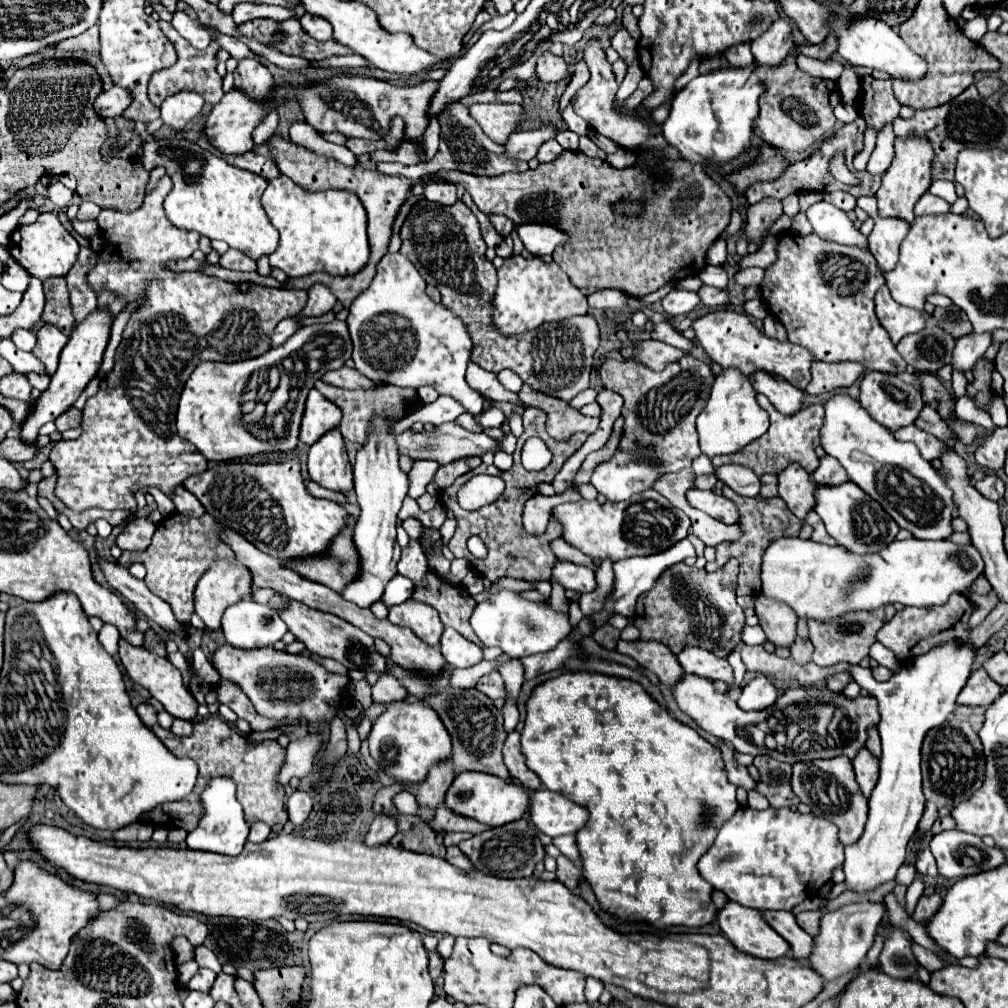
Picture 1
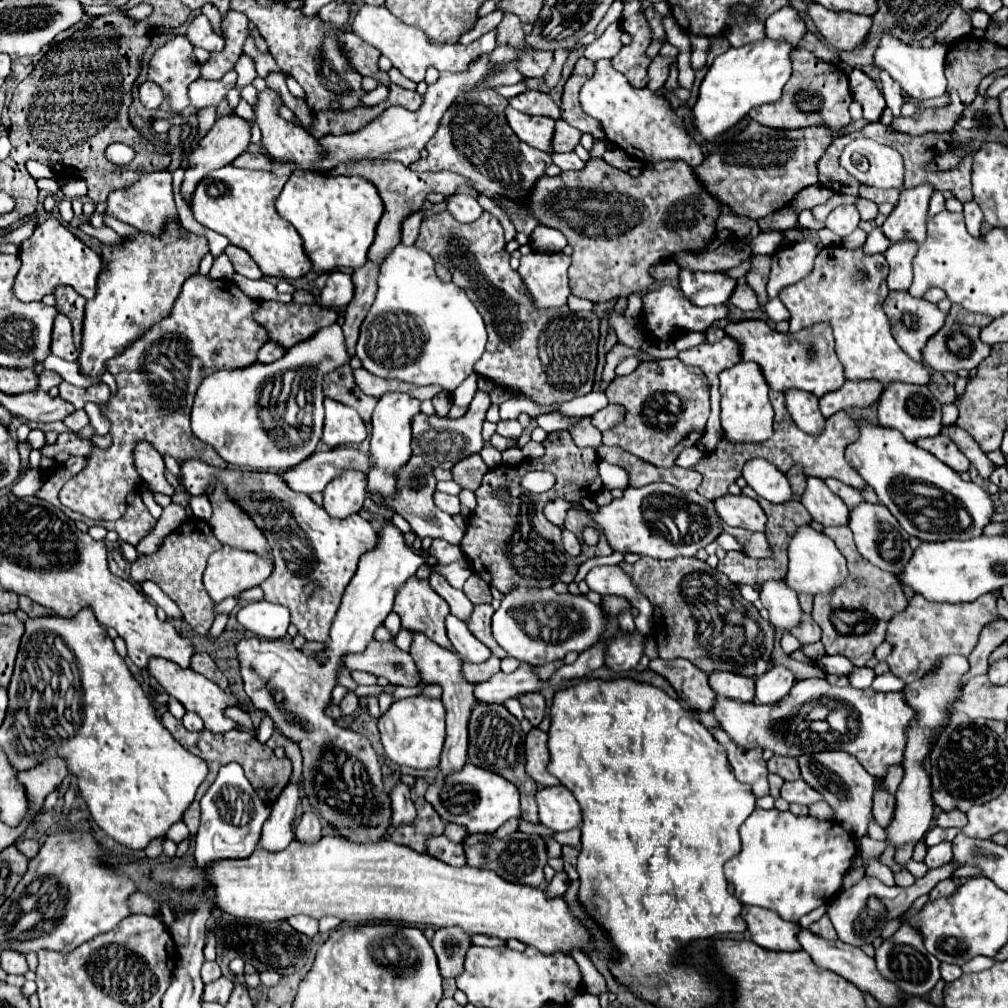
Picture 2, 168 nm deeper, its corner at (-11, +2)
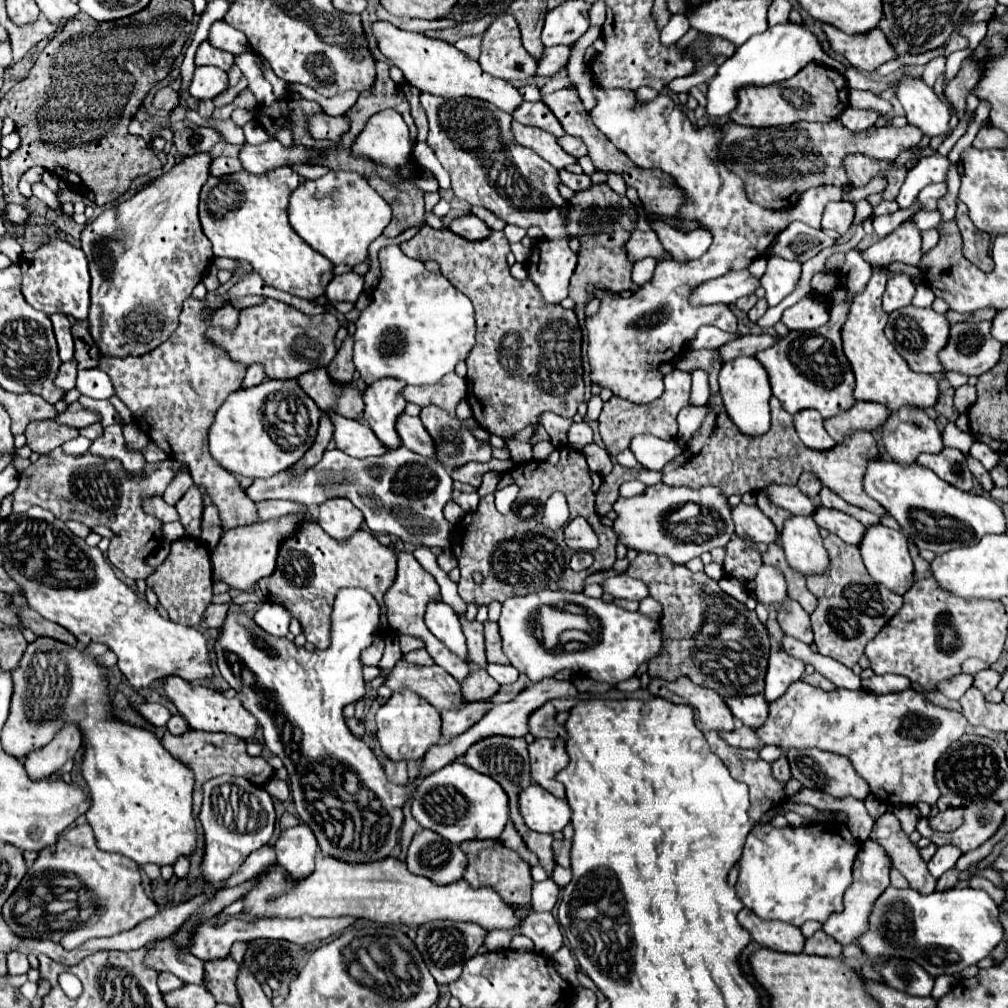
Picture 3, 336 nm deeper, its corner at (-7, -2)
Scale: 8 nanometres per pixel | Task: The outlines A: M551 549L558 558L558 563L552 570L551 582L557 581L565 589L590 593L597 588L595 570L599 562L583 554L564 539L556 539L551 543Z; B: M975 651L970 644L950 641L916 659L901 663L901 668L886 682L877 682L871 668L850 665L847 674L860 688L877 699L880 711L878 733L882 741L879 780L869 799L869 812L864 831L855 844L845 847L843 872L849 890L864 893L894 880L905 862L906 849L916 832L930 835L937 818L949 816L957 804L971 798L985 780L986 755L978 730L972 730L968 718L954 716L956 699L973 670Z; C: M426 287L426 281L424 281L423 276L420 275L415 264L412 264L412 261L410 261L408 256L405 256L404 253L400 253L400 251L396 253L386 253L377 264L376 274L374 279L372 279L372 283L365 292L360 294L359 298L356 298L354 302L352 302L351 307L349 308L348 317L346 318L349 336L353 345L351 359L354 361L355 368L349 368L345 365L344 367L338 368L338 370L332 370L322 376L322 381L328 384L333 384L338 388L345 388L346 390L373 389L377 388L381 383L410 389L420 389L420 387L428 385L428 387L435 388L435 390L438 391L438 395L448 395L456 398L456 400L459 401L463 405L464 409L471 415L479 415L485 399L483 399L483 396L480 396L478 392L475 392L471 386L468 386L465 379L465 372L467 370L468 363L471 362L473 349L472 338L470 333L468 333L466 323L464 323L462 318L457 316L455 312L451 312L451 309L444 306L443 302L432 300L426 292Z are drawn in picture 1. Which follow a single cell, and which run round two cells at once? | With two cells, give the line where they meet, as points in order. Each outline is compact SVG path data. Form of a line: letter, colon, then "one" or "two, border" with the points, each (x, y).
A: two, border (558, 561), (571, 561), (585, 565), (594, 571)
B: two, border (953, 716), (932, 727), (922, 740), (920, 775), (924, 808), (917, 831)
C: two, border (354, 368), (367, 377), (379, 384)

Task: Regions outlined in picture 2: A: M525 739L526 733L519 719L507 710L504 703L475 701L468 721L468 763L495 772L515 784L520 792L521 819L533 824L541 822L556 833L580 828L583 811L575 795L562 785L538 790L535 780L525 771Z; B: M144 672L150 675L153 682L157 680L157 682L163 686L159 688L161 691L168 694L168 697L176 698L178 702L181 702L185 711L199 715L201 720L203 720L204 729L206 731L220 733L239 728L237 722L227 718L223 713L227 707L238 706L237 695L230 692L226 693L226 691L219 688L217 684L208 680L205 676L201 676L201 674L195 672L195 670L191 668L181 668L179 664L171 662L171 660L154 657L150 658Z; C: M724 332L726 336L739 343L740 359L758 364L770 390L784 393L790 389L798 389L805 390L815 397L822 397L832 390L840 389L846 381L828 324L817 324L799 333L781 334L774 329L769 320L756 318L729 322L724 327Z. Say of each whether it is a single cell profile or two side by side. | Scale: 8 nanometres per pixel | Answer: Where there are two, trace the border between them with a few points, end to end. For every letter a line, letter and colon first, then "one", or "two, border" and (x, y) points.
A: two, border (538, 790), (535, 794), (535, 801), (537, 817), (540, 821)
B: one
C: one

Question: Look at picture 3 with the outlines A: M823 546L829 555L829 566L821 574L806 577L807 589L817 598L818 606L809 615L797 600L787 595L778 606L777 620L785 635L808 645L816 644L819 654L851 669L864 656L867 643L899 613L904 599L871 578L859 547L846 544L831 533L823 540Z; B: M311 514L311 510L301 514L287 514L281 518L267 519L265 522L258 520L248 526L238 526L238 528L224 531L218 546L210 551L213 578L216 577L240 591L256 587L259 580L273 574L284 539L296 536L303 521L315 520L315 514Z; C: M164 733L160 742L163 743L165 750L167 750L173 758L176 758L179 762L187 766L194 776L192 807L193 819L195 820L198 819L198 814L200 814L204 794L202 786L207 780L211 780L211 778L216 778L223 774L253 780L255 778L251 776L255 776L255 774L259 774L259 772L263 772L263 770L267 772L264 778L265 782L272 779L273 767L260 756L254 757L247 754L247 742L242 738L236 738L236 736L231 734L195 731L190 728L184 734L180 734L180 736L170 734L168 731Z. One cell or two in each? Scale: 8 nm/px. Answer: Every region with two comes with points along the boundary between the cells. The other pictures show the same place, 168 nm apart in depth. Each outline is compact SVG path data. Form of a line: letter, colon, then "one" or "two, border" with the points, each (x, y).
A: two, border (810, 615), (809, 621), (814, 642)
B: one
C: one

